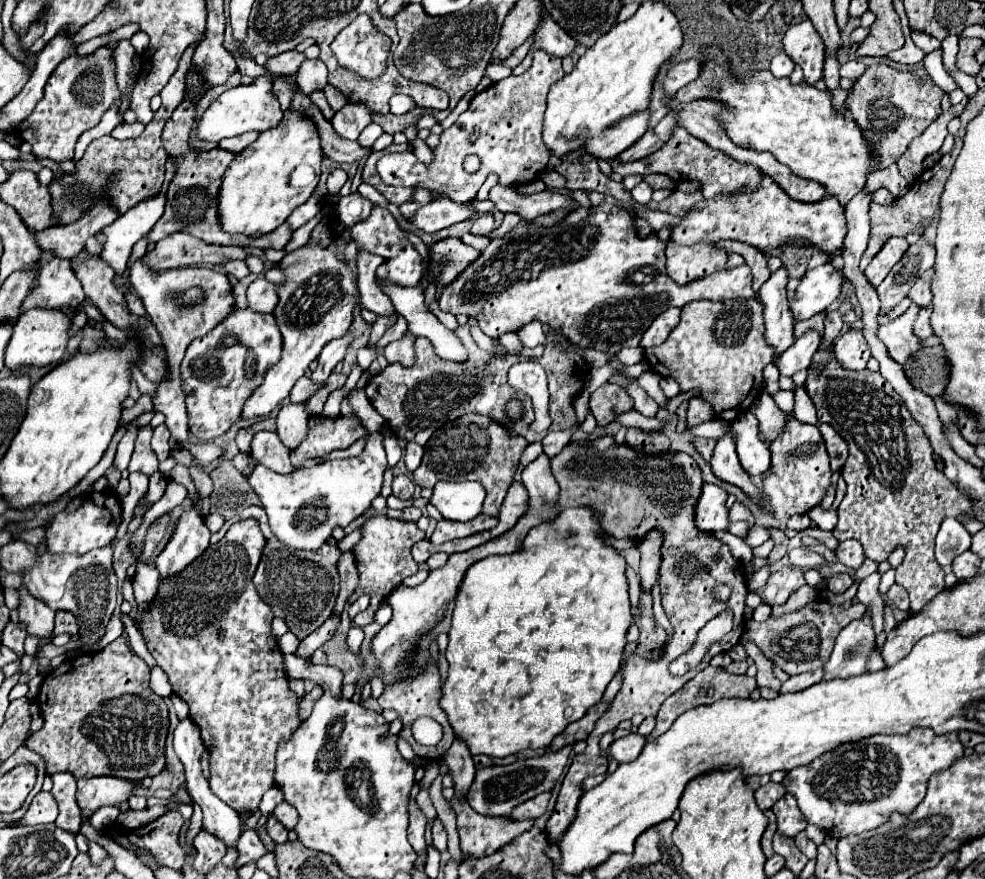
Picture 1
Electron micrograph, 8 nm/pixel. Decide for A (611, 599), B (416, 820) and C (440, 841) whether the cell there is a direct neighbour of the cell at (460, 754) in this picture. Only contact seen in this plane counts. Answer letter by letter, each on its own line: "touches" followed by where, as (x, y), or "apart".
A: touches (466, 743)
B: apart
C: apart

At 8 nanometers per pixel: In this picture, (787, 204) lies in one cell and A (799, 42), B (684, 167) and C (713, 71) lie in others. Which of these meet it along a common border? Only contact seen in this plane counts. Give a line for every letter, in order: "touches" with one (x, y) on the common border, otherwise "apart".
A: apart
B: touches (724, 194)
C: touches (836, 197)

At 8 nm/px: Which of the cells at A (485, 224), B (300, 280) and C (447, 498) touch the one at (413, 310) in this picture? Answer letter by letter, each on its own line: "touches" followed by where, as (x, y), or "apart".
A: apart
B: touches (399, 284)
C: apart

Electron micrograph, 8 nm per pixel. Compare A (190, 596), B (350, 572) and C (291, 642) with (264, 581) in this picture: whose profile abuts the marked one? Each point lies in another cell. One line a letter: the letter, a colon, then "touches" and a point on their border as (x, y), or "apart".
A: touches (259, 562)
B: touches (339, 582)
C: touches (294, 635)

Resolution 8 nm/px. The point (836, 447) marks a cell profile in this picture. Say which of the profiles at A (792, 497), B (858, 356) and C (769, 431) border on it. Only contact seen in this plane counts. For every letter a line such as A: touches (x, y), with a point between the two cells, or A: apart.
A: touches (825, 447)
B: apart
C: apart

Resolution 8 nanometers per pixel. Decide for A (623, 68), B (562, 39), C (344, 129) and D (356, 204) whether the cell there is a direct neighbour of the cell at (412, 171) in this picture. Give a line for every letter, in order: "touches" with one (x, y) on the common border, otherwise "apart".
A: touches (543, 116)
B: touches (547, 52)
C: apart
D: apart

